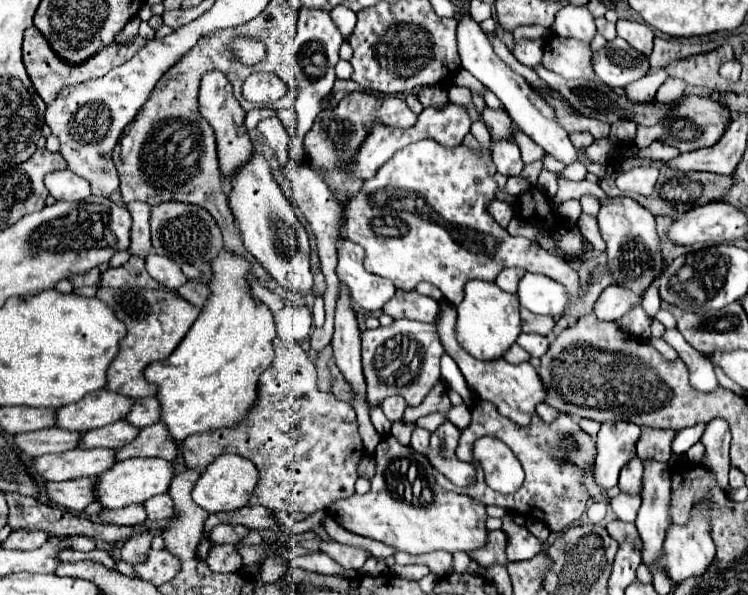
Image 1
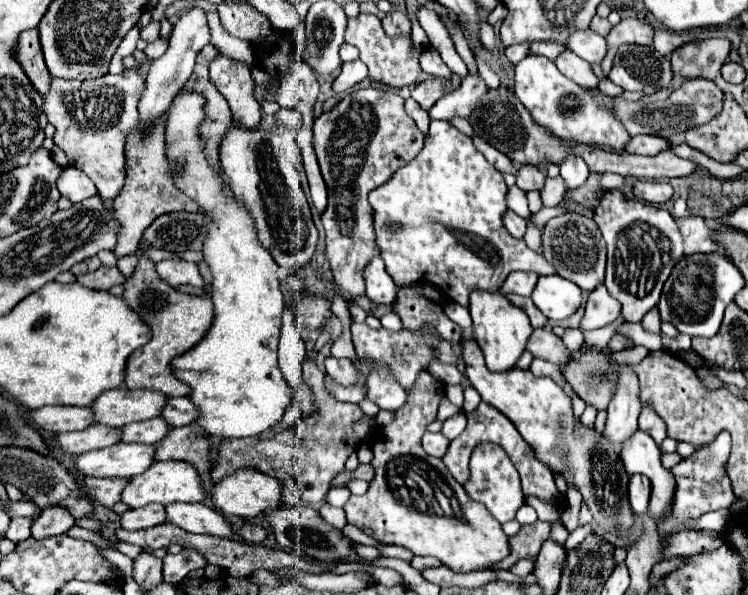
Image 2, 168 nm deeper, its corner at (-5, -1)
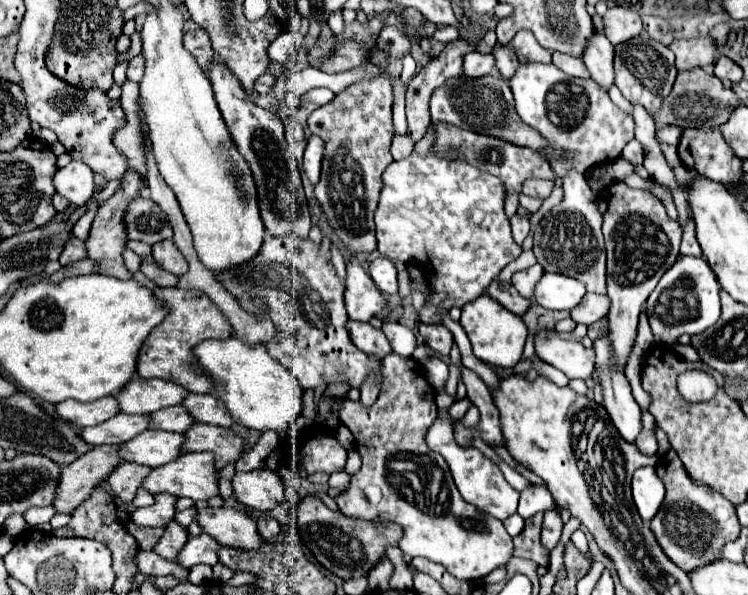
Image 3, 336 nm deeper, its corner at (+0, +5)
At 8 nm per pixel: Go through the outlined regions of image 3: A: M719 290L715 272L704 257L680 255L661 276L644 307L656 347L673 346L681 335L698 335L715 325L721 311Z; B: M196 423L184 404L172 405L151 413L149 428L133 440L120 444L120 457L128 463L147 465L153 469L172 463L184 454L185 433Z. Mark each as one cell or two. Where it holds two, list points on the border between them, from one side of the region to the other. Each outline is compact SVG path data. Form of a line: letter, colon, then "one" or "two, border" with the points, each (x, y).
A: one
B: two, border (148, 428), (173, 430), (184, 434)

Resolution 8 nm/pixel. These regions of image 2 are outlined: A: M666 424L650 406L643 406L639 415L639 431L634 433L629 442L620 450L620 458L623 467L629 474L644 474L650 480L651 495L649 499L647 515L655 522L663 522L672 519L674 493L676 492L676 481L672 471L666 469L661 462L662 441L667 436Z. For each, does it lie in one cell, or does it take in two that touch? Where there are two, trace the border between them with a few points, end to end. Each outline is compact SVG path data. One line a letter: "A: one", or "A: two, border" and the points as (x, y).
A: two, border (639, 430), (643, 430), (660, 448)

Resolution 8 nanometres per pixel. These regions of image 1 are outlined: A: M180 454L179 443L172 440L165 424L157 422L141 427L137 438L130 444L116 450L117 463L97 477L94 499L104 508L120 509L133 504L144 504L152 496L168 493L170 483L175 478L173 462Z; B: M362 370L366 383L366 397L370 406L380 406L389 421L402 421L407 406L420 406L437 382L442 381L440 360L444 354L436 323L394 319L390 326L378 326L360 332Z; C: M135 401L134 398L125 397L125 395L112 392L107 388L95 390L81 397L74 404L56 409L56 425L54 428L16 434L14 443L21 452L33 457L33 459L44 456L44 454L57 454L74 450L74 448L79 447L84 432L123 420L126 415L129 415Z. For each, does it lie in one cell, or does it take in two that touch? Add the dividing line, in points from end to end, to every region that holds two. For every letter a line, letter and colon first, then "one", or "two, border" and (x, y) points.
A: two, border (118, 461), (151, 456), (162, 457), (172, 462)
B: two, border (408, 404), (400, 396), (388, 396), (380, 405)
C: two, border (55, 425), (71, 431), (79, 431), (82, 434)

